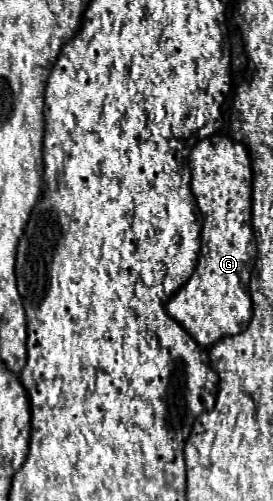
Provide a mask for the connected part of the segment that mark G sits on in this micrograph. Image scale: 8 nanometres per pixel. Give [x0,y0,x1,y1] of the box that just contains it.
[166,134,256,348]

